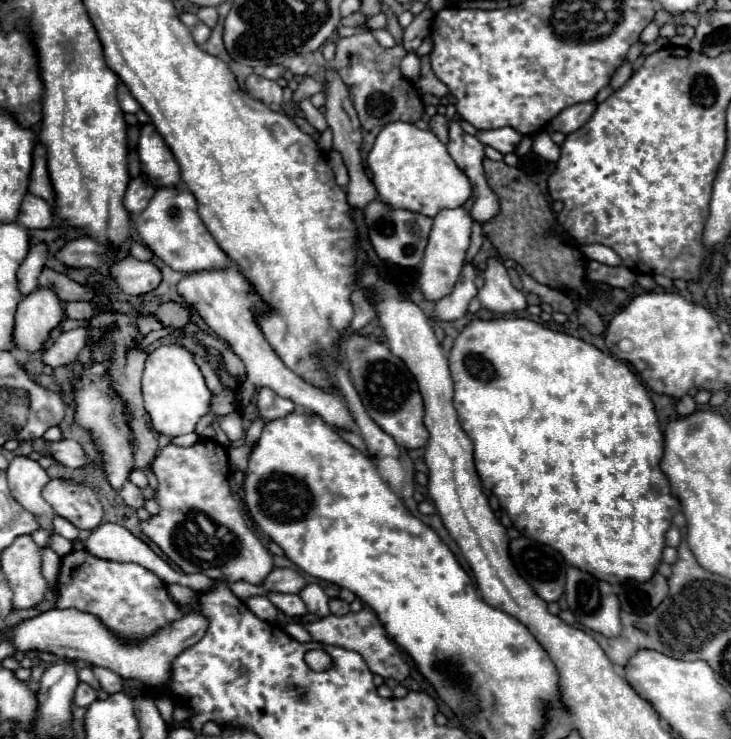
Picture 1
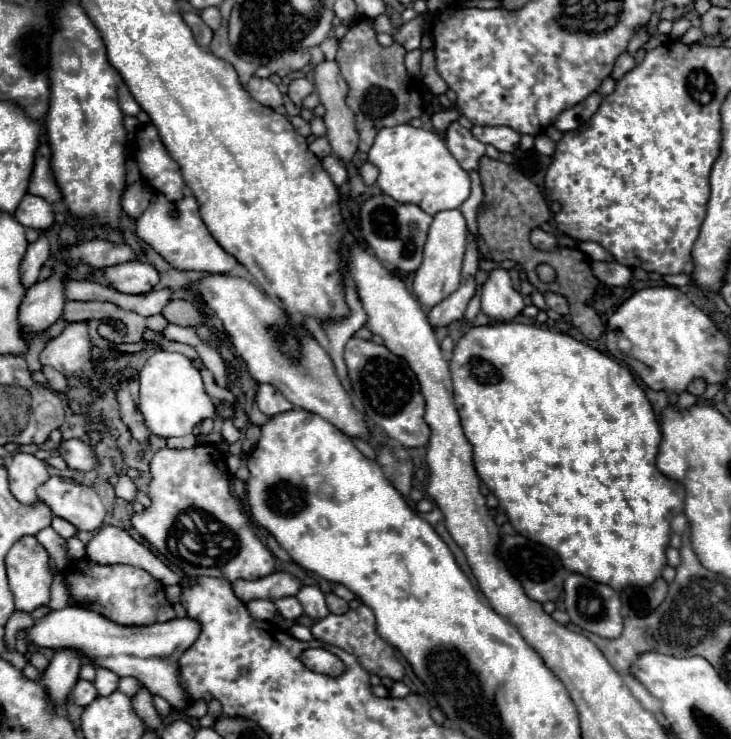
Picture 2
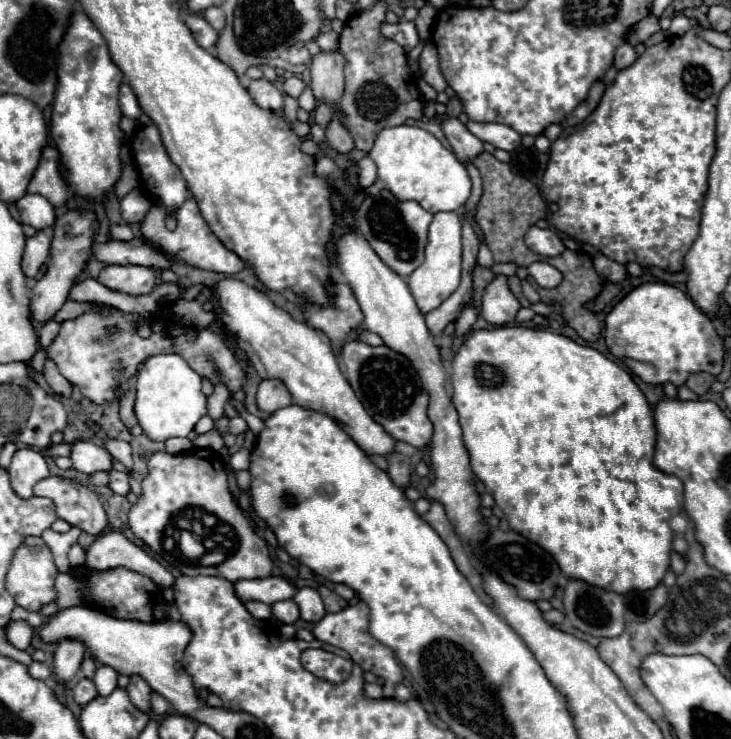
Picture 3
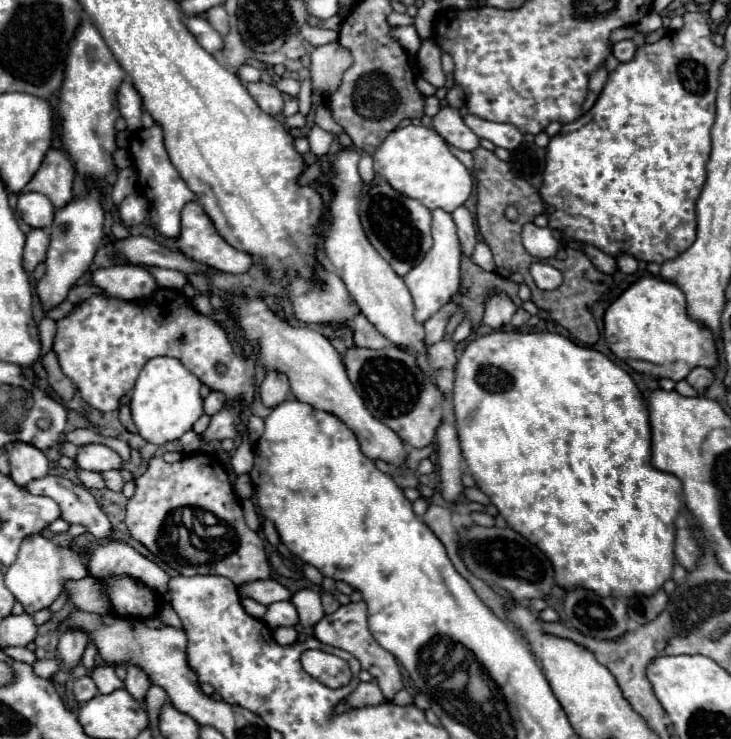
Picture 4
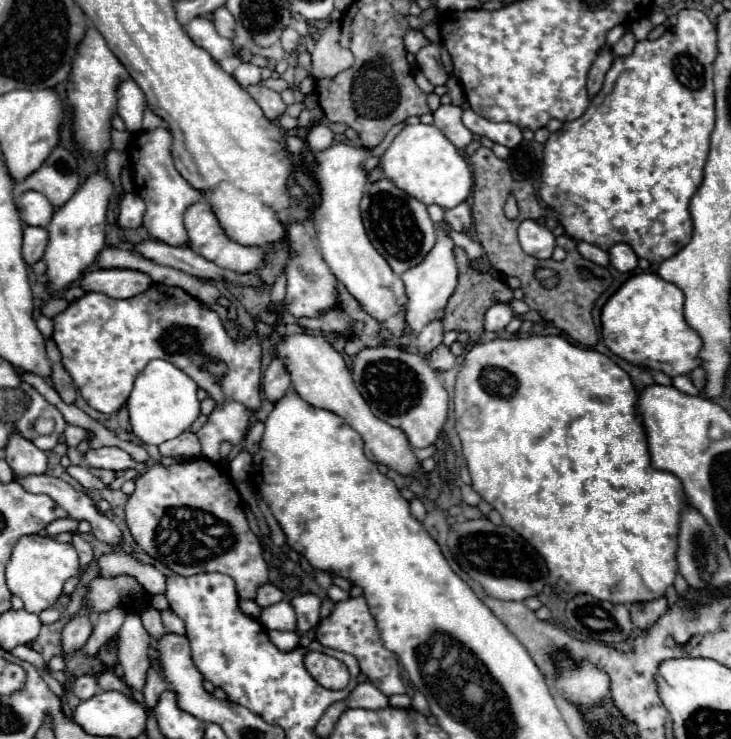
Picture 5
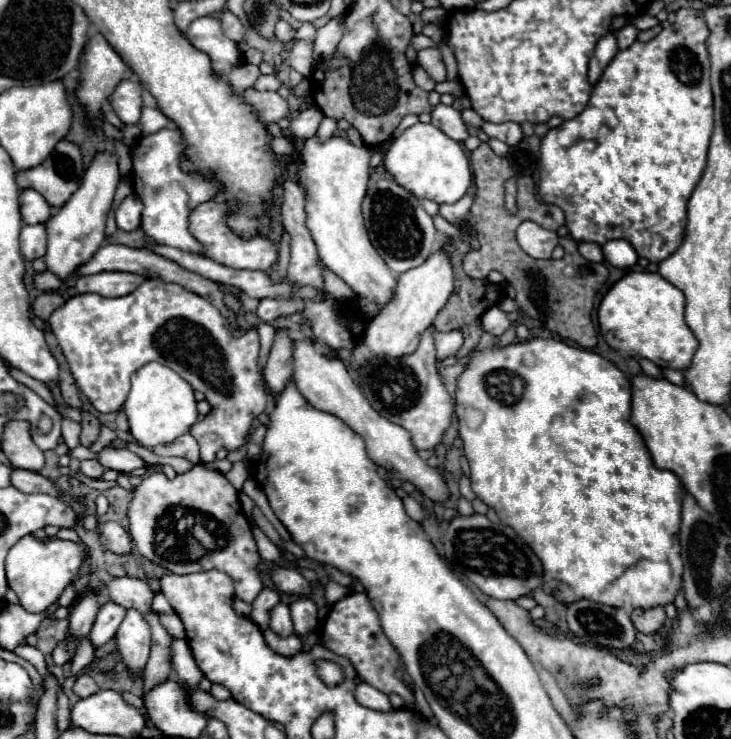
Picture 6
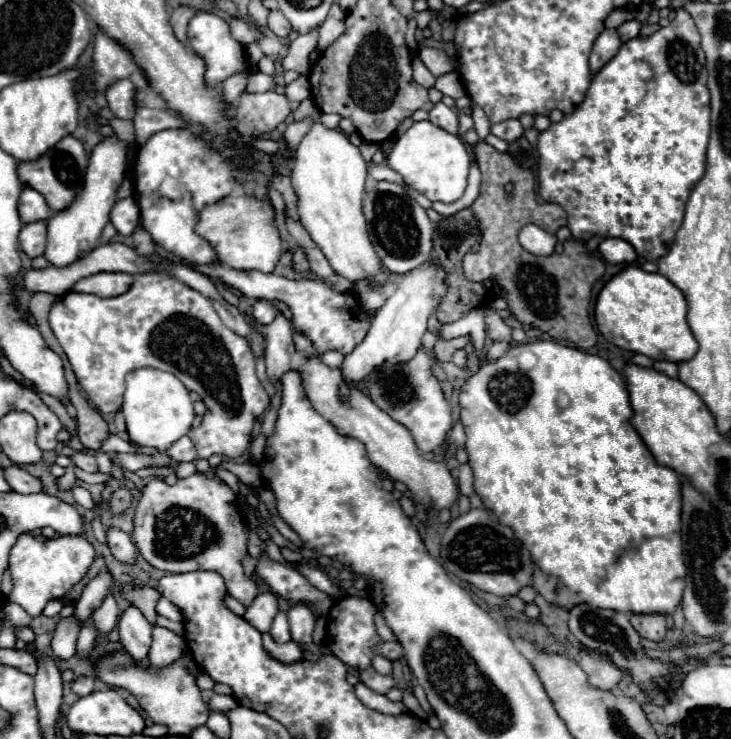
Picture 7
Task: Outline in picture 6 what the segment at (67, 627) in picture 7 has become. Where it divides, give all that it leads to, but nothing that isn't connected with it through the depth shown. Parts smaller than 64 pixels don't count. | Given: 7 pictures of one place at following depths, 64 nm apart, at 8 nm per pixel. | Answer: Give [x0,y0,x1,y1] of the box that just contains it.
[52,640,70,666]

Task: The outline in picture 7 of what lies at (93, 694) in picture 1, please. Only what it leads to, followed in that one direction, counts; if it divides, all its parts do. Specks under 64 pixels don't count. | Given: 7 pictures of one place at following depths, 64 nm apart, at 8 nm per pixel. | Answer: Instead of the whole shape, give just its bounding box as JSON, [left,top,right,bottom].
[72,676,94,696]

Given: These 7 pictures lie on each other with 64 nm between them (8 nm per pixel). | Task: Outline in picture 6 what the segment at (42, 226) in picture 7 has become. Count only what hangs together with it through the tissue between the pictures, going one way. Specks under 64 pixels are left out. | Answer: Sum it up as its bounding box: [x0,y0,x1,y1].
[20,224,46,260]

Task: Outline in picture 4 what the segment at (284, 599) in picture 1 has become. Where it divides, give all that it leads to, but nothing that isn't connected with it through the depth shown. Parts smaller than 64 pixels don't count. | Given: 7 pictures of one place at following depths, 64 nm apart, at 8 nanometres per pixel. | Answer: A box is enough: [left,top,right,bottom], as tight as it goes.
[262,602,298,630]

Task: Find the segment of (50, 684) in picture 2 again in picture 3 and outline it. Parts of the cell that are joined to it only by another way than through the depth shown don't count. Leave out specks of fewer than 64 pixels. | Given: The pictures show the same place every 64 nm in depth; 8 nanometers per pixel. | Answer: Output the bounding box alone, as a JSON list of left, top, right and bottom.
[54,640,86,682]

